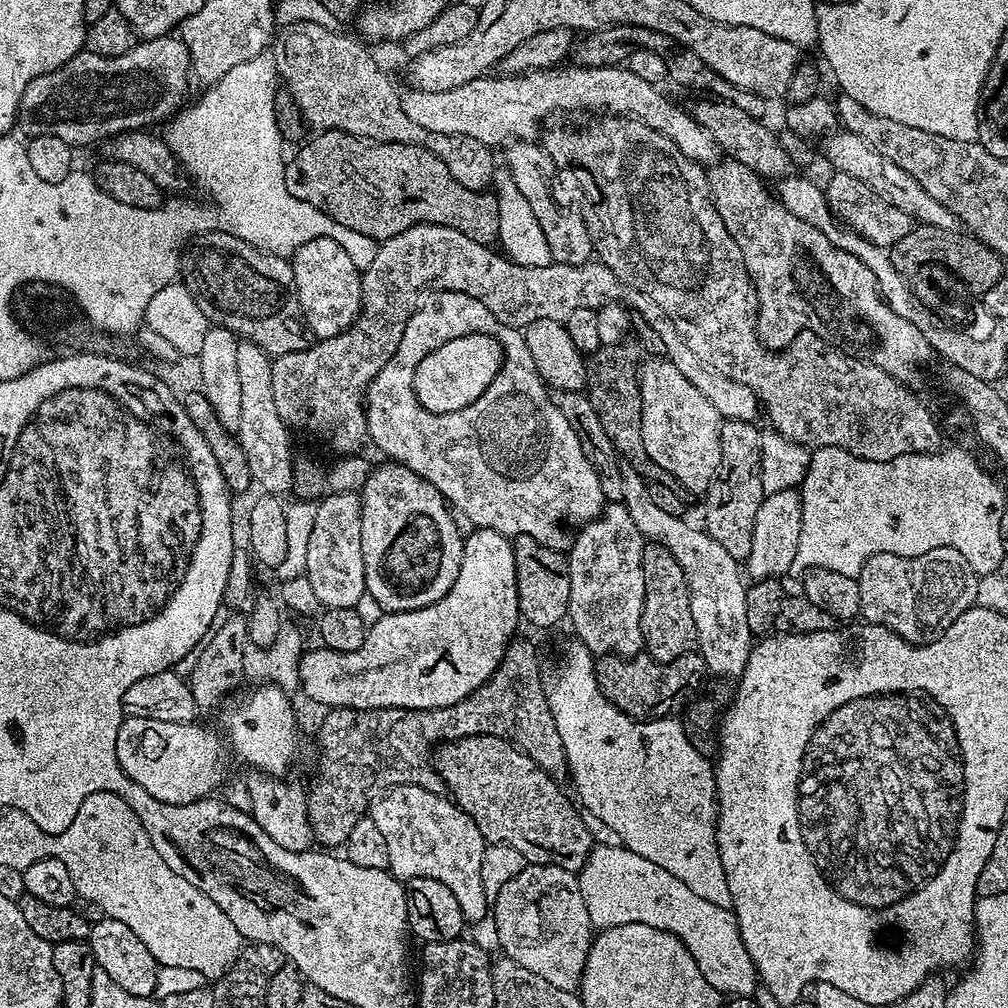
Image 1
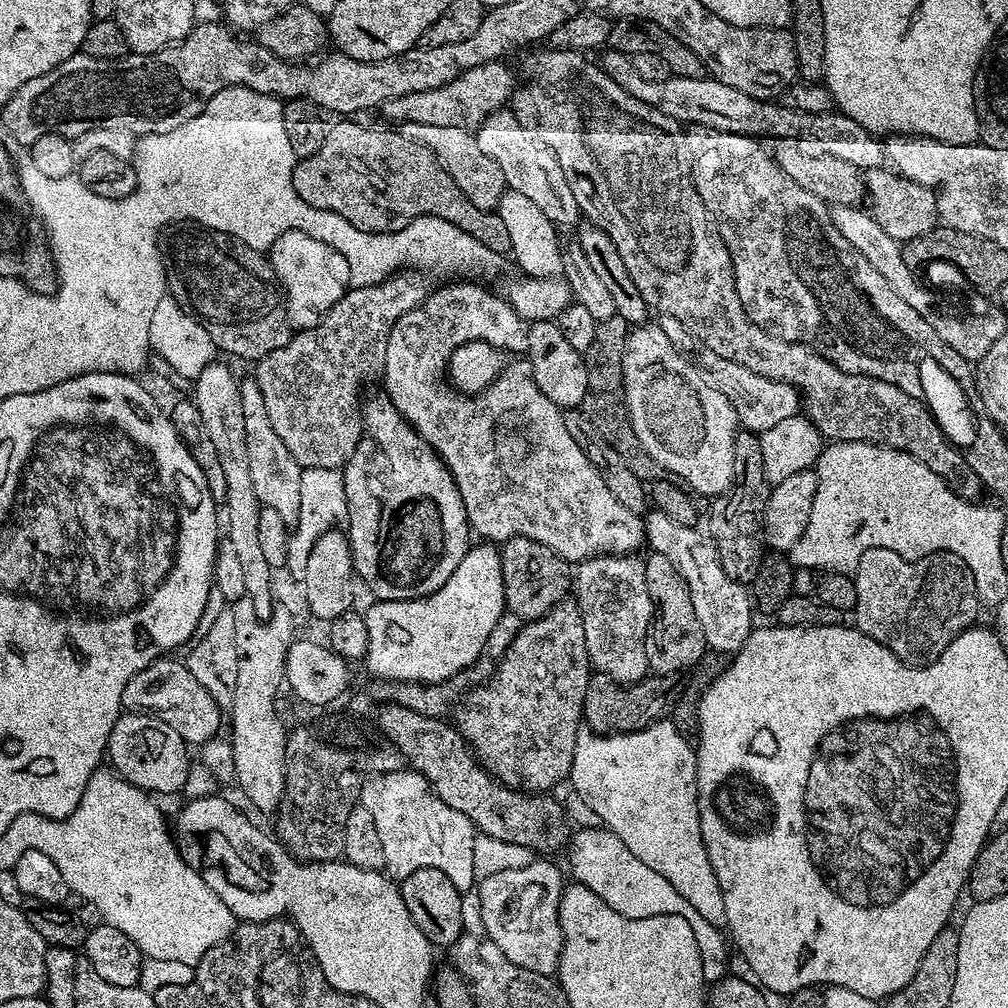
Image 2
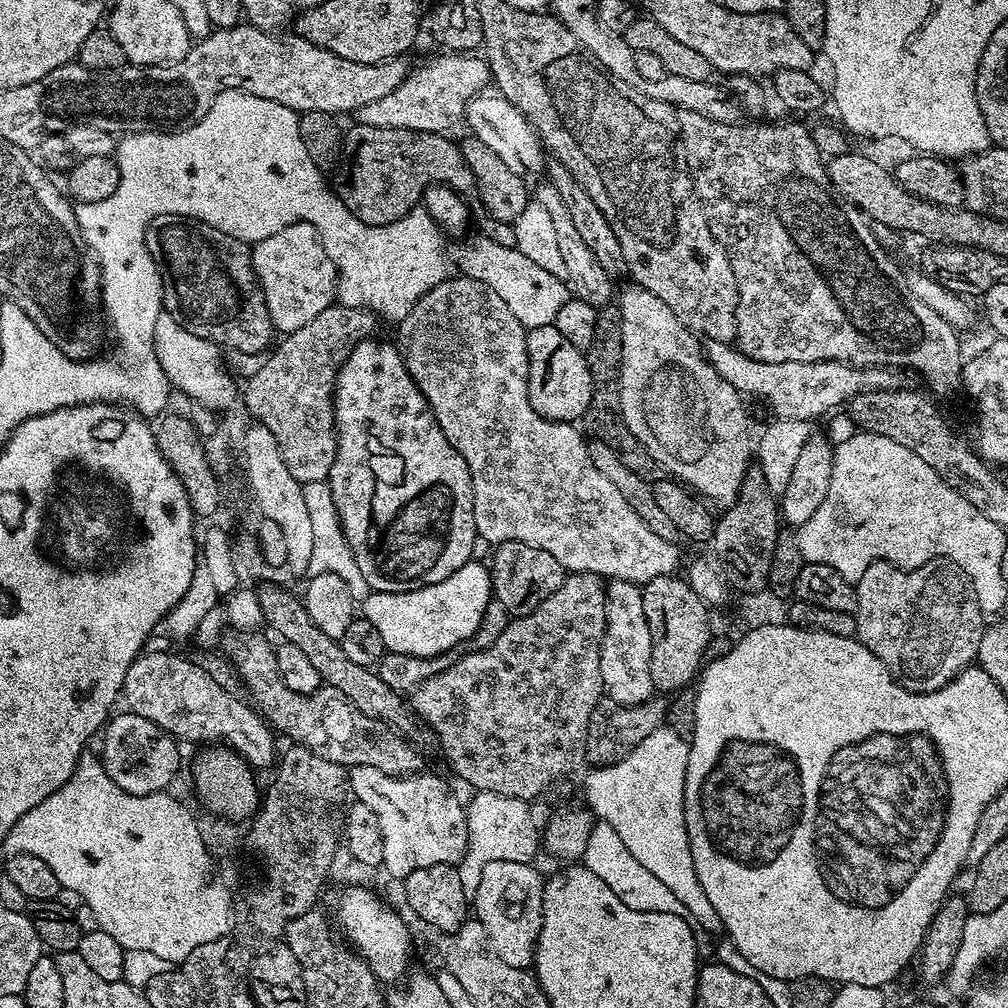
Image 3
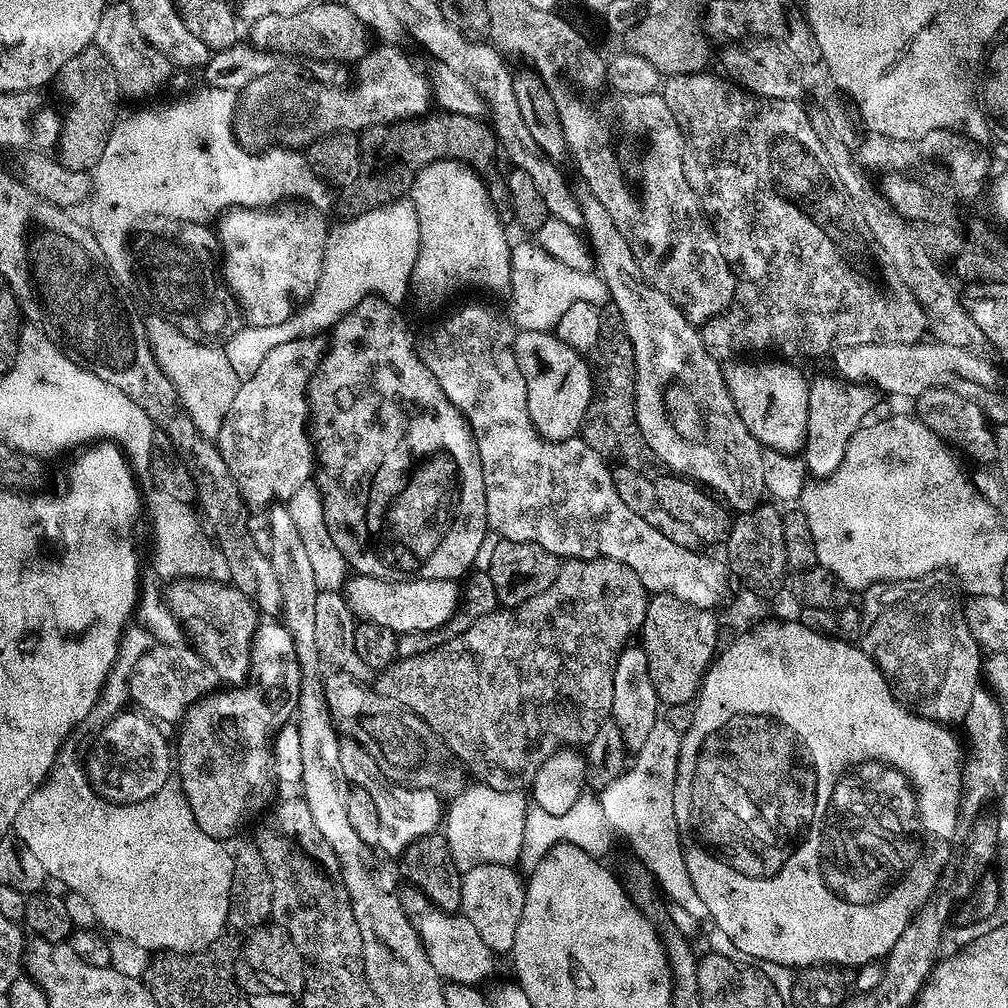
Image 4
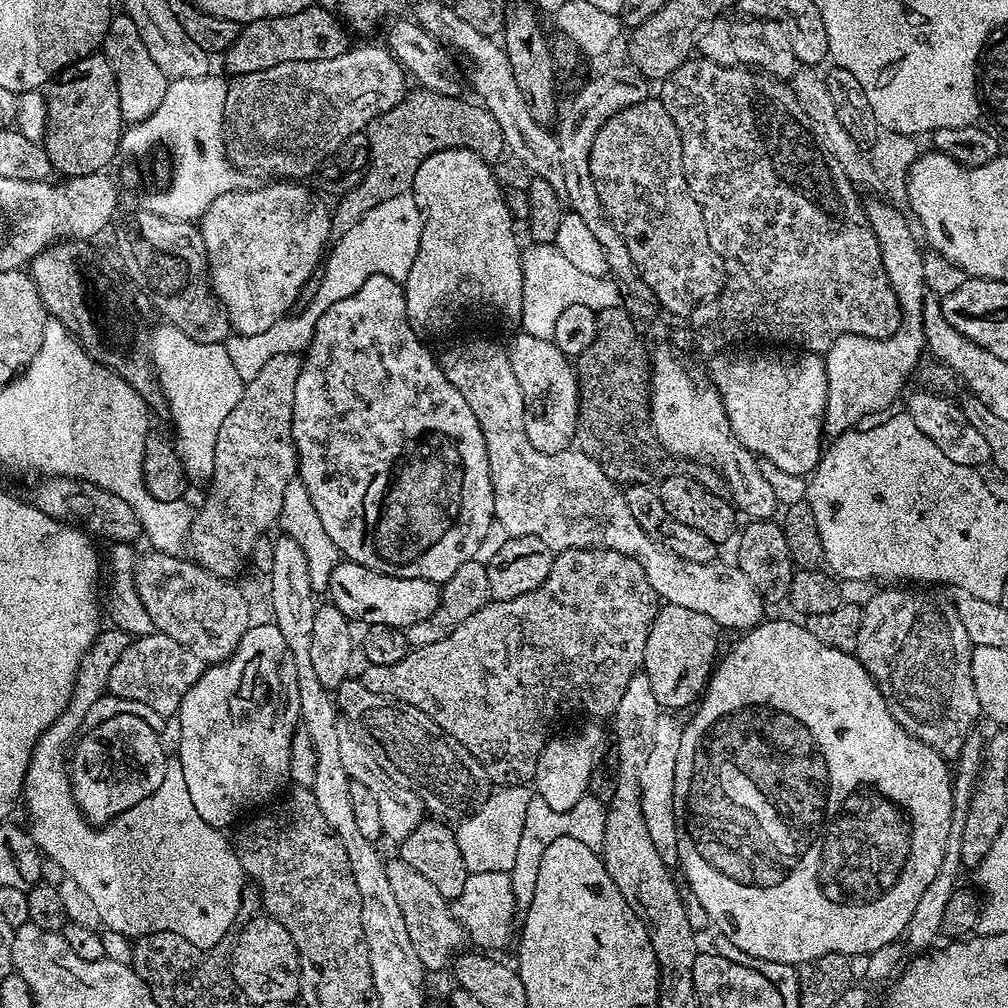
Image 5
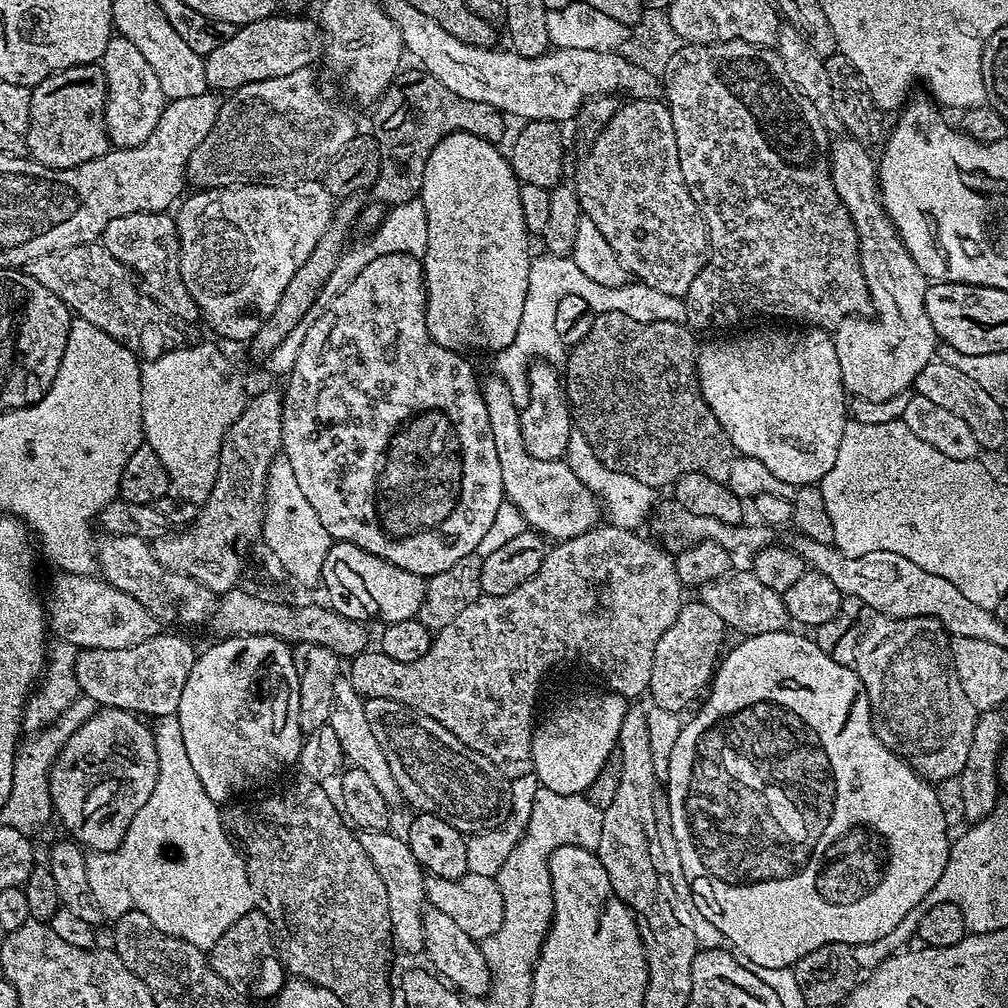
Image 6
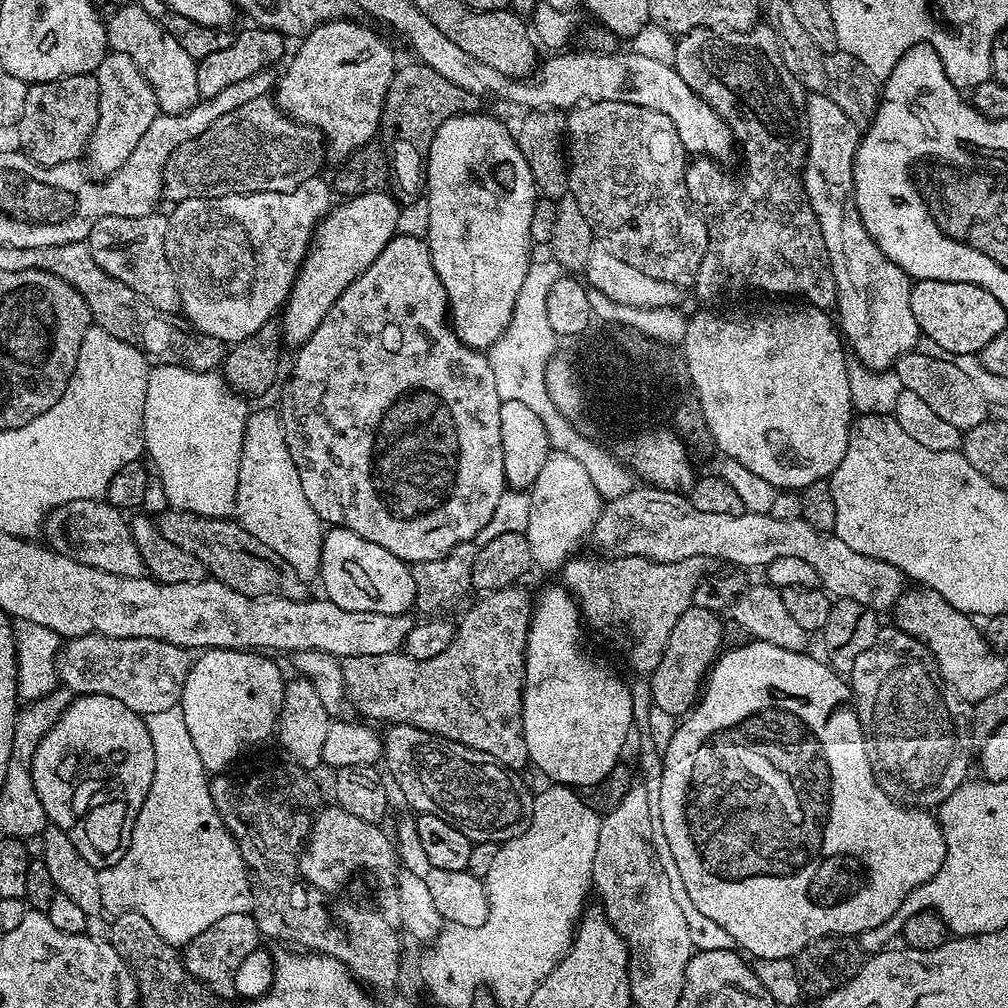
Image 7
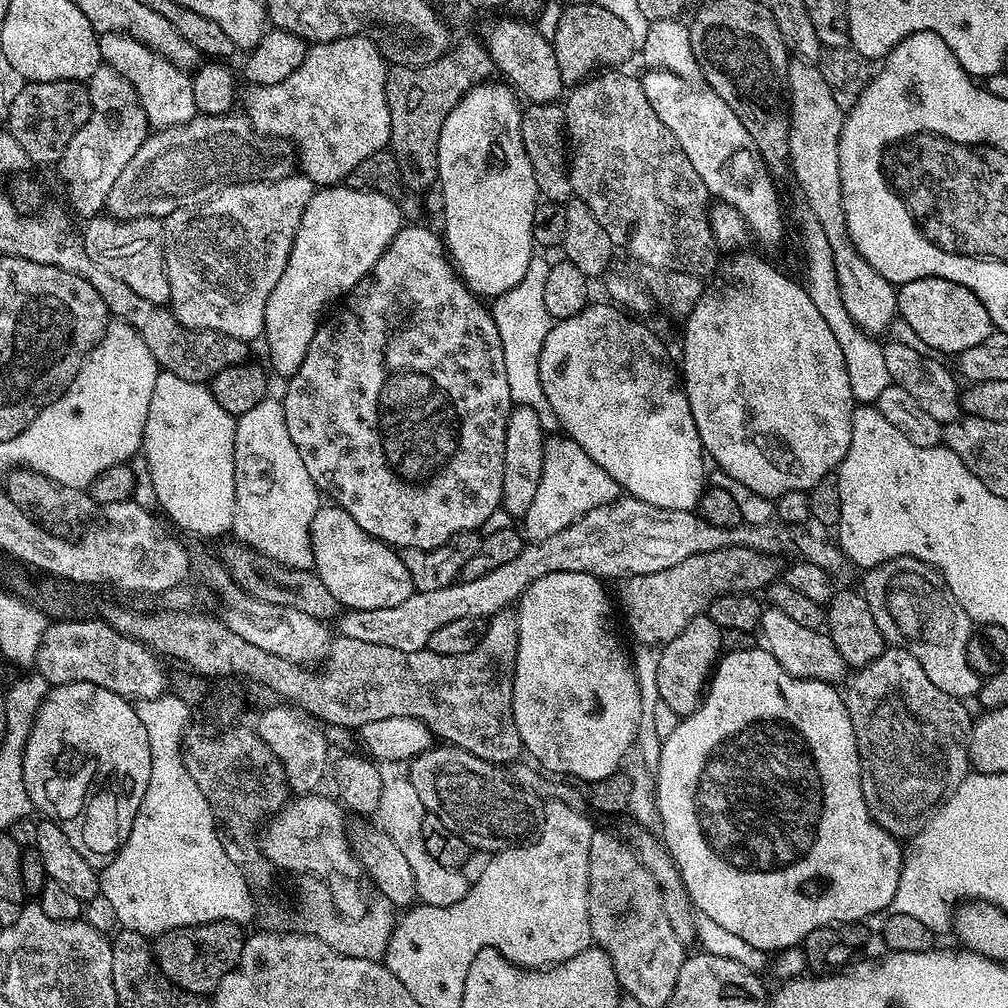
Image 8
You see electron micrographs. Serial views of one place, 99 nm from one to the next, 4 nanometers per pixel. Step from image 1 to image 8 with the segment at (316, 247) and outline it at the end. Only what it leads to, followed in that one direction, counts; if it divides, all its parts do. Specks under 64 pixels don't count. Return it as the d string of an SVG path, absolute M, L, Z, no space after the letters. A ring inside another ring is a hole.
M303 174L284 176L280 180L252 180L249 184L227 184L222 191L214 194L214 198L210 198L205 204L200 204L197 208L179 208L174 214L163 217L164 261L172 291L170 311L176 315L177 320L188 328L209 328L215 332L230 334L230 338L249 342L259 341L264 334L266 302L270 302L270 293L274 290L274 286L278 286L278 278L282 278L286 270L286 262L290 258L290 250L298 234L298 222L302 218L302 210L306 210L306 202L310 202L313 191L314 185L311 178Z

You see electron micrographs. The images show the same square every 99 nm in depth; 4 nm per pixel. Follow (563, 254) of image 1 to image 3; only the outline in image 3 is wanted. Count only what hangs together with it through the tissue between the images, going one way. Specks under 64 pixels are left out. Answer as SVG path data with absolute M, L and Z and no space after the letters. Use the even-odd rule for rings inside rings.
M485 90L480 95L470 98L464 111L467 131L475 136L478 142L498 154L514 170L521 174L540 172L545 167L546 152L535 129L524 115L500 92Z

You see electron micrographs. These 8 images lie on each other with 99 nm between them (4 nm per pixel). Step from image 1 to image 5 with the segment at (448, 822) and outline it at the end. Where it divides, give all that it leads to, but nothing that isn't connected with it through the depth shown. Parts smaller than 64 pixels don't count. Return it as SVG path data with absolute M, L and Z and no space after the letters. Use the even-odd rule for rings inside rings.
M337 719L336 729L338 730L338 755L342 757L342 770L346 770L349 780L362 782L362 786L368 787L373 792L374 799L378 802L384 836L392 839L393 842L404 840L406 834L414 830L414 826L418 826L426 819L424 805L410 789L403 788L398 782L394 782L394 778L390 778L390 774L386 774L386 770L378 766L378 758L374 758L372 751L365 746L364 741L360 739L356 729L348 723L347 719Z

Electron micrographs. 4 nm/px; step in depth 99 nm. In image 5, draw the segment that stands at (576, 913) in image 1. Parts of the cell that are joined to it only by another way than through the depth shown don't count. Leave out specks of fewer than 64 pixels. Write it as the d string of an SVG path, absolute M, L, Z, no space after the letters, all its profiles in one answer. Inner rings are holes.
M469 872L466 878L466 887L462 894L451 901L452 914L457 922L462 925L467 939L472 940L477 949L488 954L499 953L499 948L504 948L508 944L508 939L513 939L512 923L517 923L516 911L518 905L514 898L514 886L512 878L506 872Z

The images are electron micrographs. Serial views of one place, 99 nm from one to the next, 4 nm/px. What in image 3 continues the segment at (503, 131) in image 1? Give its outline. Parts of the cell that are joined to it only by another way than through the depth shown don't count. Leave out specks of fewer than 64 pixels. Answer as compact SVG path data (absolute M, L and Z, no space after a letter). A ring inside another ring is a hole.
M448 52L428 60L409 71L408 77L386 98L362 106L354 114L355 123L366 126L382 126L394 130L418 130L419 132L447 133L456 123L464 120L468 100L480 95L489 87L492 72L488 62L480 54Z

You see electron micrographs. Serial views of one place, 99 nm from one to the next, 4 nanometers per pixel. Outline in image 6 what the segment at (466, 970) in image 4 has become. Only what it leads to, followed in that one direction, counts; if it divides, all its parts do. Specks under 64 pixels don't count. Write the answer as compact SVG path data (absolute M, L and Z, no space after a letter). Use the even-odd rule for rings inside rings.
M388 830L367 833L366 847L370 854L370 862L374 862L388 891L388 913L392 919L392 936L395 943L397 940L400 944L408 944L410 951L420 954L424 950L425 873L414 854L410 854L407 839L403 835L391 836L390 833Z

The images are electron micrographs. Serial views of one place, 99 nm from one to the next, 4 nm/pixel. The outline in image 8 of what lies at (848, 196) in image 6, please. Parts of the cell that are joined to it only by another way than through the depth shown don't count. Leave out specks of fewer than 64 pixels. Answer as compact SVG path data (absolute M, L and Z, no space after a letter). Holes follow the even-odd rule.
M792 58L788 62L788 107L792 109L792 121L790 122L790 134L788 135L788 164L792 172L796 175L796 184L800 187L800 192L804 195L803 203L811 214L822 224L822 229L826 232L826 239L830 242L830 248L833 250L834 269L837 271L838 287L841 290L842 305L846 306L846 311L850 314L850 318L857 324L860 330L868 333L873 338L879 337L879 332L887 333L892 327L893 320L897 319L896 311L896 290L897 285L890 283L886 278L882 278L882 274L878 274L874 270L874 266L870 266L870 262L866 262L866 258L862 258L862 254L858 254L858 250L852 245L852 240L848 236L848 227L846 226L846 214L842 210L842 186L840 185L840 171L838 170L838 142L842 134L842 126L846 115L845 109L838 106L838 102L834 102L834 94L830 94L830 86L826 86L826 78L822 78L819 67L815 63L804 59Z

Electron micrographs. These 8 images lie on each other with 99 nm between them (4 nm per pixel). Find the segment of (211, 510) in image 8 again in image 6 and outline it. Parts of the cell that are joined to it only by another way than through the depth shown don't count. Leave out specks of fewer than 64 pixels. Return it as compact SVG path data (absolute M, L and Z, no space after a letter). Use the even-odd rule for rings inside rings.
M189 343L183 348L162 354L147 361L141 367L142 382L142 426L144 440L162 458L162 466L168 471L168 483L180 491L184 500L195 506L203 505L216 481L216 471L220 465L220 451L224 436L230 426L242 414L246 403L244 380L240 372L228 361L228 356L212 344Z

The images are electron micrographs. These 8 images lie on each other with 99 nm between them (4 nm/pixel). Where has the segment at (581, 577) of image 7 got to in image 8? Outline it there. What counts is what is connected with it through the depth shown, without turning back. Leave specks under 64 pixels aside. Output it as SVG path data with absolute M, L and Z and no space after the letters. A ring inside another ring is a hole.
M733 546L733 548L723 548L722 550L710 550L709 552L703 552L702 554L694 554L690 558L685 558L684 561L678 562L678 566L670 566L670 570L658 570L658 574L646 574L645 576L630 576L627 577L623 581L624 584L620 588L620 604L618 600L618 608L624 611L624 620L628 623L628 628L632 631L632 636L637 641L635 642L637 645L649 645L649 646L663 646L668 644L674 638L678 638L678 634L684 627L688 625L689 622L692 621L696 616L702 616L707 613L708 607L710 606L710 602L714 598L718 598L719 596L725 596L726 594L730 594L731 592L735 592L737 594L756 594L760 591L767 589L768 585L773 583L781 575L782 568L781 565L776 565L777 557L775 555L759 552L758 550L754 550L753 548L743 548L742 546Z

